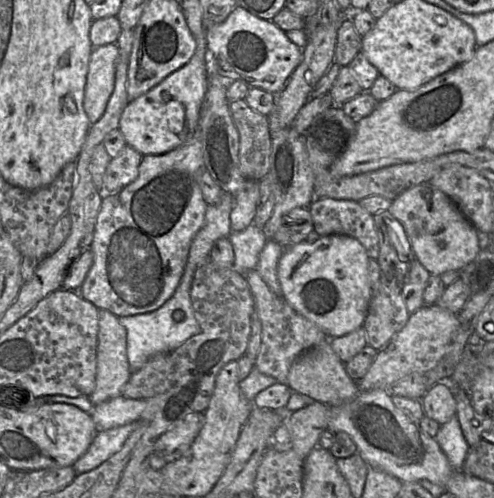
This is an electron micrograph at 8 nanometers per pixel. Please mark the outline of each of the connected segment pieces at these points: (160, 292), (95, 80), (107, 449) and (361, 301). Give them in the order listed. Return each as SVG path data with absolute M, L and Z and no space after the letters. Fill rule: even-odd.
M198 121L198 127L191 132L190 136L180 147L164 154L144 155L139 165L138 177L132 183L118 192L104 193L97 217L93 241L90 247L93 253L93 264L81 287L77 290L85 300L93 303L99 310L107 310L117 317L121 317L154 311L173 295L184 274L193 238L205 221L208 204L205 202L199 186L199 179L205 170L206 166L203 157L202 143L200 141L200 126Z
M116 44L94 48L91 53L84 96L84 109L91 124L104 114L115 87L116 62L120 56Z
M141 421L97 432L88 450L74 463L77 475L88 472L100 466L121 450L124 443L140 425Z
M325 235L314 242L304 240L285 247L278 263L282 296L294 310L314 322L328 337L344 336L363 326L367 315L372 298L369 286L369 259L365 247L356 238L347 235Z

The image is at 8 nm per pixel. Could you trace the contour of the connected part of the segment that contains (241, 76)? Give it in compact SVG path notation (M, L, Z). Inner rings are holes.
M239 5L225 21L205 30L207 51L213 55L217 73L228 81L244 80L250 88L259 88L273 95L281 92L291 74L303 59L303 48L291 42L272 20L261 19Z

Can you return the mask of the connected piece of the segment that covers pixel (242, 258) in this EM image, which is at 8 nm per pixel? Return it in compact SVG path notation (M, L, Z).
M251 224L241 231L229 235L234 250L234 268L241 274L256 269L260 253L267 241L263 229Z

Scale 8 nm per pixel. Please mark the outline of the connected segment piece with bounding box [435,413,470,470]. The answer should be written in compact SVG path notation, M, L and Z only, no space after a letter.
M457 413L441 425L435 437L454 470L462 470L470 446L463 434Z

